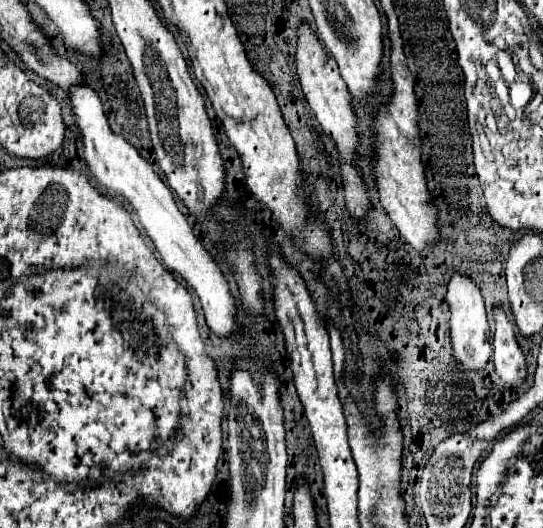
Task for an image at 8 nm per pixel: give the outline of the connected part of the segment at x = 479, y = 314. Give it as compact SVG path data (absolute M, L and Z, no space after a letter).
M454 274L448 282L448 292L446 292L446 302L450 306L452 318L450 318L450 332L452 332L452 348L454 348L454 356L456 360L464 366L464 368L474 368L474 370L482 370L486 368L492 348L490 348L490 340L488 340L488 316L484 310L484 300L480 294L480 288L476 286L476 282L464 274Z

